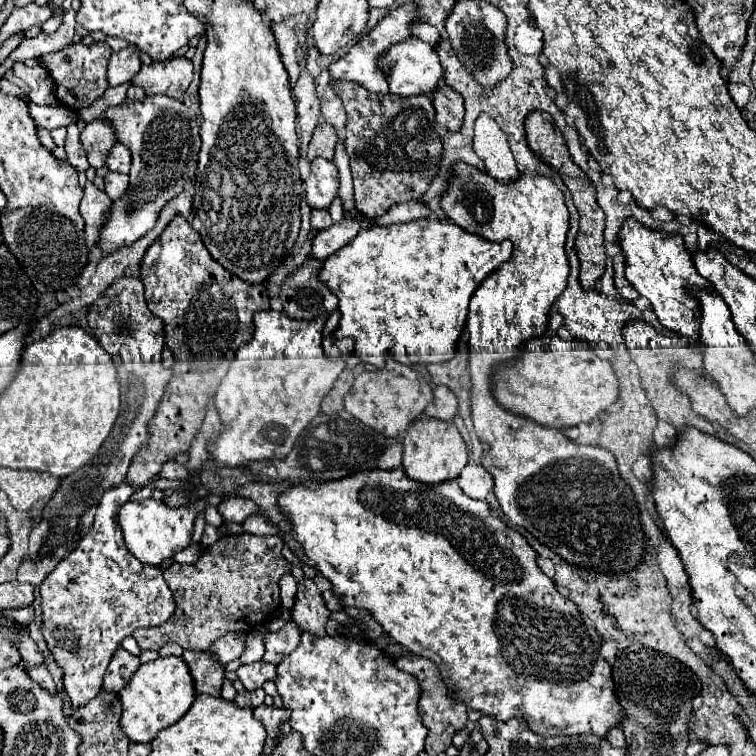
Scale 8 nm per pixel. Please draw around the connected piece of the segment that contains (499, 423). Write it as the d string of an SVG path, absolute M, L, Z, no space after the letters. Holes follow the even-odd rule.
M457 163L455 165L455 177L451 179L451 185L447 189L447 193L443 193L443 201L441 201L441 207L443 211L449 215L449 219L453 223L457 223L459 227L471 231L471 233L479 233L483 239L489 239L489 241L503 241L503 239L509 239L513 243L513 257L511 261L503 263L495 273L491 273L479 287L477 291L473 293L471 297L471 305L469 305L469 315L467 315L467 333L469 333L469 369L471 369L471 417L473 417L473 425L475 425L475 433L483 445L483 455L481 455L481 465L493 475L493 481L495 481L495 497L503 509L503 513L519 527L525 527L531 535L535 535L535 539L539 539L543 545L547 545L553 553L557 553L563 561L567 561L569 565L577 565L579 569L591 569L595 573L601 573L601 571L621 571L621 573L631 573L635 571L643 557L645 557L645 551L647 551L647 535L643 533L643 527L641 527L641 517L639 517L639 509L635 505L635 495L633 495L633 489L623 481L619 469L617 469L617 461L615 461L615 455L607 449L601 449L601 447L593 447L593 445L581 445L581 443L575 443L571 441L563 431L559 429L549 429L549 427L541 427L539 423L535 423L533 419L527 419L523 415L515 415L511 411L507 411L505 407L501 407L497 403L497 399L493 397L493 373L501 367L501 365L507 365L515 359L521 357L523 353L523 343L527 343L529 339L535 339L535 337L541 337L547 327L549 327L549 311L551 311L551 305L555 303L555 299L563 293L565 285L567 285L567 277L569 277L569 261L567 261L567 255L565 255L565 243L567 243L567 233L569 233L569 209L563 201L563 193L561 189L549 179L549 177L543 177L543 175L521 175L517 181L513 183L497 183L493 181L493 177L489 177L487 173L481 173L481 171L475 171L471 167L467 167L465 163ZM627 553L627 563L621 563L617 569L605 569L609 567L609 563L613 563L617 559L619 563L619 555L625 555Z

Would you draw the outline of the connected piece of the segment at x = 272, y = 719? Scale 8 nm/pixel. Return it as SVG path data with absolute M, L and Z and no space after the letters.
M259 705L259 707L255 707L255 709L253 709L253 713L255 713L255 717L257 717L257 719L261 719L261 721L263 721L265 729L267 729L267 737L269 737L269 741L273 741L273 739L275 739L279 723L283 723L285 719L289 719L287 709L283 709L283 707L281 707L281 709L277 709L277 707Z

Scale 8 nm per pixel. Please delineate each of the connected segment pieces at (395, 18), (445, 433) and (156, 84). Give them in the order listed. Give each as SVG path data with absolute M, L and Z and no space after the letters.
M405 3L393 11L389 11L361 41L357 41L349 53L345 57L341 57L339 61L333 61L329 65L329 73L335 79L345 79L345 81L357 81L361 83L365 89L379 93L379 95L389 95L389 85L387 85L387 75L383 71L379 71L379 57L383 55L383 51L389 49L389 45L397 45L399 41L407 41L413 31L411 27L415 23L421 21L419 15L419 7L415 3Z
M419 417L403 433L403 469L411 479L423 483L455 479L465 465L467 465L467 447L453 423L431 417Z
M171 57L167 61L141 65L141 71L133 77L133 85L143 87L147 95L167 95L183 101L191 79L193 63L187 57Z

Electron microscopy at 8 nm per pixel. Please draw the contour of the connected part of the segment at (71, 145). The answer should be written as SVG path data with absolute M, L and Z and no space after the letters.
M77 123L67 127L67 139L65 139L65 151L67 151L67 161L77 169L77 171L87 171L87 155L83 153L83 145L79 141L79 127Z

